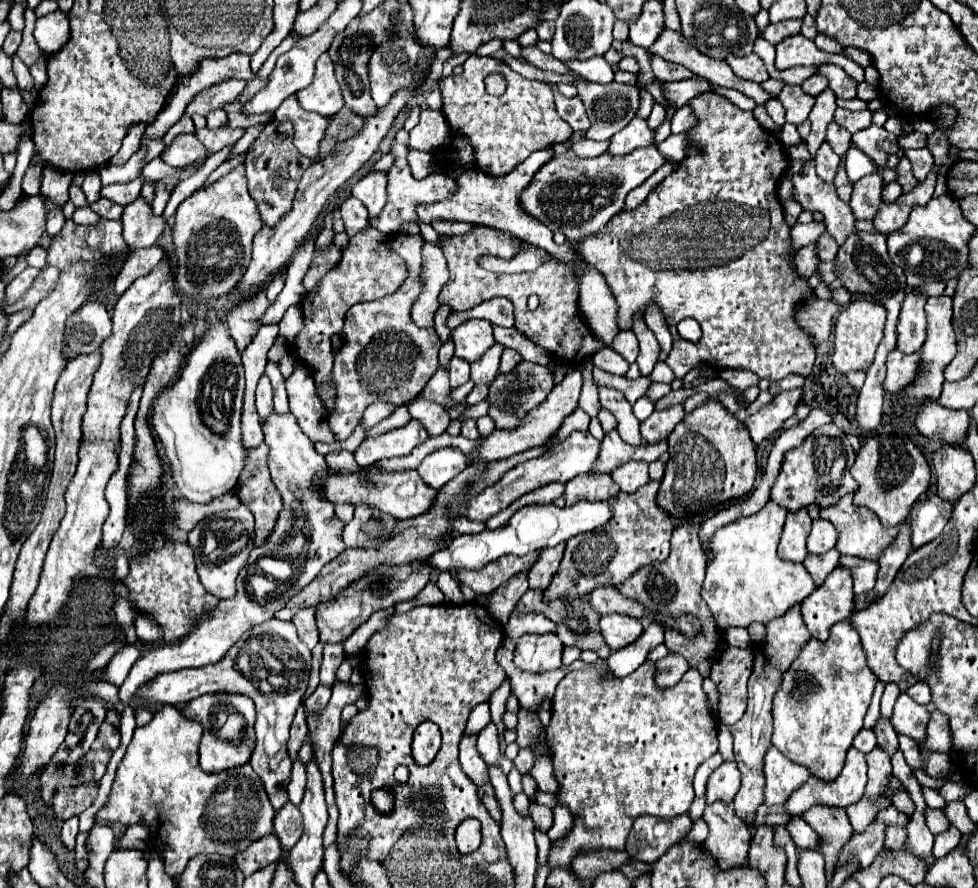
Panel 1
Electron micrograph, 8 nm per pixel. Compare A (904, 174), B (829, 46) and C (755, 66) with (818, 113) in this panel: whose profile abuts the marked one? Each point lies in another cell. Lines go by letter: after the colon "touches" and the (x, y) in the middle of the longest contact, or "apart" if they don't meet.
A: apart
B: apart
C: apart

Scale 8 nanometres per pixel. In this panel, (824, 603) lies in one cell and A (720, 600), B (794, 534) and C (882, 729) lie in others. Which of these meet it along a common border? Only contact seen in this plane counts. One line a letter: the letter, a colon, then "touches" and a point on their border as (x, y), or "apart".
A: touches (809, 594)
B: apart
C: apart

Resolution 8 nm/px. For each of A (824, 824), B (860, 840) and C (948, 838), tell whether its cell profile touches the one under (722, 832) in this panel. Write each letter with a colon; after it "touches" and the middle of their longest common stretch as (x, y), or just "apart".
A: apart
B: apart
C: apart

